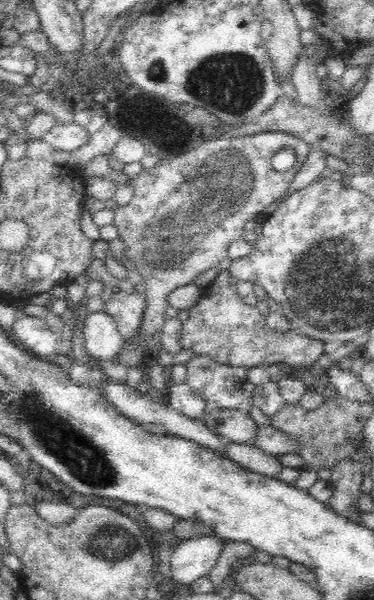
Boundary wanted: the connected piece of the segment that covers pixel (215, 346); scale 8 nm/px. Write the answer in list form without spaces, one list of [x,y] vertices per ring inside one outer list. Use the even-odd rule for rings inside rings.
[[[219,270],[219,274],[210,284],[208,293],[189,309],[189,318],[183,322],[183,327],[178,337],[182,348],[194,352],[196,356],[211,357],[220,365],[245,368],[246,370],[251,367],[278,365],[281,363],[292,365],[295,370],[298,370],[306,369],[318,363],[318,359],[326,351],[326,342],[292,330],[281,333],[269,329],[266,318],[260,314],[260,310],[256,306],[247,305],[243,298],[238,296],[236,284],[237,279],[228,274],[228,270]]]

